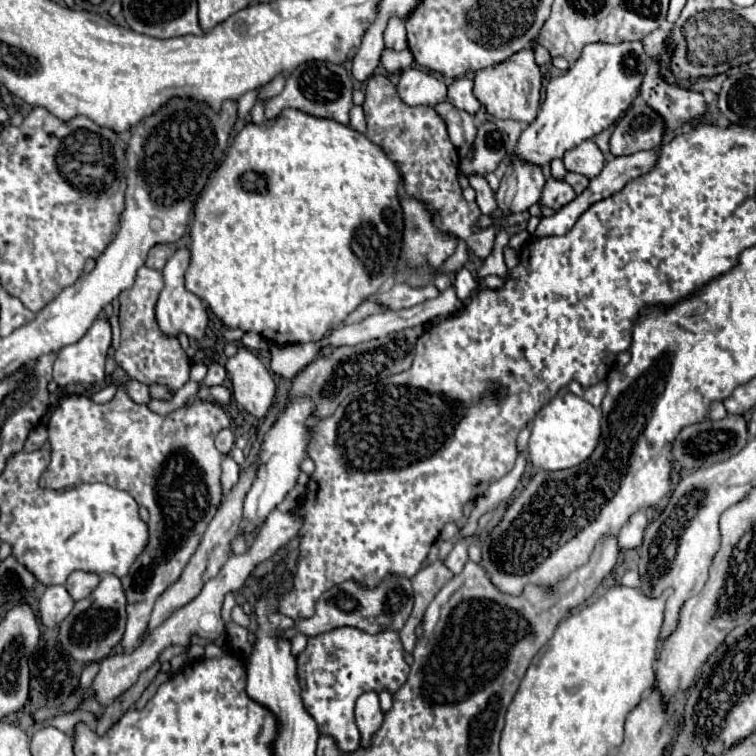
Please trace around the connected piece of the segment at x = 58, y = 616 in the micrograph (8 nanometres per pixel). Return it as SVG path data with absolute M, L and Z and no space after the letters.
M48 586L40 598L40 620L46 628L58 626L72 610L74 600L64 586Z

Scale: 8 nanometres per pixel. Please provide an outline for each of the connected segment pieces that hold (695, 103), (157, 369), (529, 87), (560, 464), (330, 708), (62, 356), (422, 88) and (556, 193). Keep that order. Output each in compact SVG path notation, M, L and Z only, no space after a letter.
M652 62L640 86L640 98L662 116L666 124L666 134L674 132L678 126L698 120L706 114L708 106L702 94L668 86L658 76L658 64Z
M142 266L138 270L136 282L132 288L124 290L120 294L120 328L122 328L122 342L116 350L114 360L118 366L134 380L142 384L162 384L170 388L174 394L188 382L190 372L190 360L186 352L180 348L178 338L166 338L162 336L156 318L154 318L154 306L158 300L160 290L164 288L164 278L158 270Z
M532 48L520 50L496 66L482 68L474 76L474 96L480 100L480 104L486 108L488 114L500 120L510 118L530 124L538 114L540 90L542 90L542 74L534 60Z
M556 394L534 418L532 434L528 442L528 458L536 468L554 472L566 470L582 464L594 452L600 440L600 420L602 412L596 410L590 402L574 394Z
M352 626L334 628L330 632L308 638L306 648L298 654L300 696L308 714L316 720L318 732L334 736L342 752L360 748L360 734L354 722L354 704L364 692L388 690L394 694L408 678L408 664L398 632L368 634Z
M96 318L90 330L72 346L64 346L54 362L54 382L62 388L76 382L102 382L104 360L112 344L110 322Z
M408 68L400 74L398 96L406 106L436 106L446 102L446 92L444 80L418 68Z
M548 166L544 168L544 176L546 176L546 184L544 184L544 190L542 190L542 200L540 200L544 206L560 210L562 206L570 204L576 198L574 190L566 182L552 178Z

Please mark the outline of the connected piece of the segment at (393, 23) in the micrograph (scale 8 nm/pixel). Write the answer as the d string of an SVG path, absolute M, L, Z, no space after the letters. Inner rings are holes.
M390 16L386 32L384 32L384 42L388 48L394 50L404 50L406 44L406 30L404 30L404 20L398 16Z

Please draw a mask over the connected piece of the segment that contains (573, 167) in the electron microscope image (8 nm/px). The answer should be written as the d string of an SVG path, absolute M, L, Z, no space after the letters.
M584 140L576 148L568 150L562 160L564 160L566 170L578 172L586 178L598 176L604 166L604 154L600 152L600 148L592 140Z

